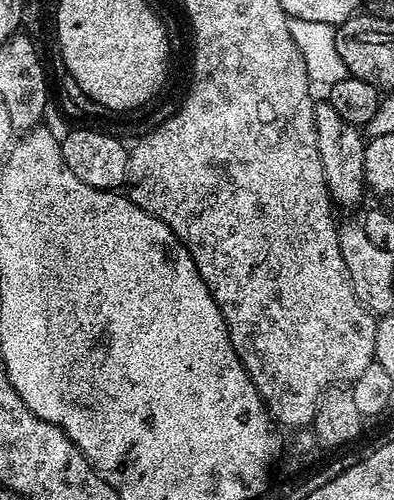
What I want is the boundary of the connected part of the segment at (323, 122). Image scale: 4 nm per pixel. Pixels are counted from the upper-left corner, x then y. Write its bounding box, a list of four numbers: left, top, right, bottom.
[313,102,367,208]

